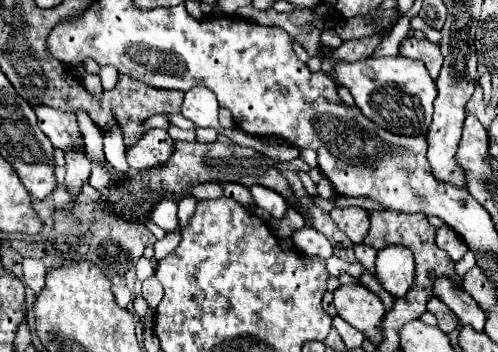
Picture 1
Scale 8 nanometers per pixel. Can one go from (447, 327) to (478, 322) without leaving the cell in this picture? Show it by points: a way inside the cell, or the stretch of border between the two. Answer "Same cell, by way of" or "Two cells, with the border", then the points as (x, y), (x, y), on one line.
Two cells, with the border (435, 296), (438, 296), (438, 299), (440, 299), (440, 301), (443, 301), (458, 316), (460, 323)

